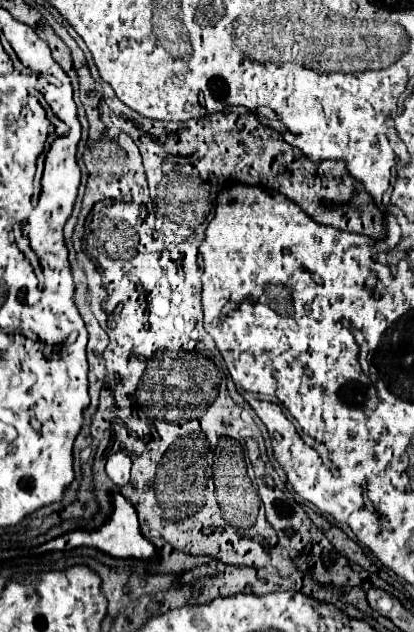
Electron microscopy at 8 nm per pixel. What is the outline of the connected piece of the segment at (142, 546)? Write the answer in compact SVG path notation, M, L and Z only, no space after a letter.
M113 493L113 505L115 505L115 513L111 515L111 521L107 521L99 531L73 531L67 535L67 549L77 549L77 547L93 547L99 549L101 553L107 553L115 559L143 559L143 561L155 561L159 559L159 553L155 549L155 545L151 545L139 529L139 521L137 521L137 513L131 507L131 503L127 503L125 497L121 497L119 493Z

